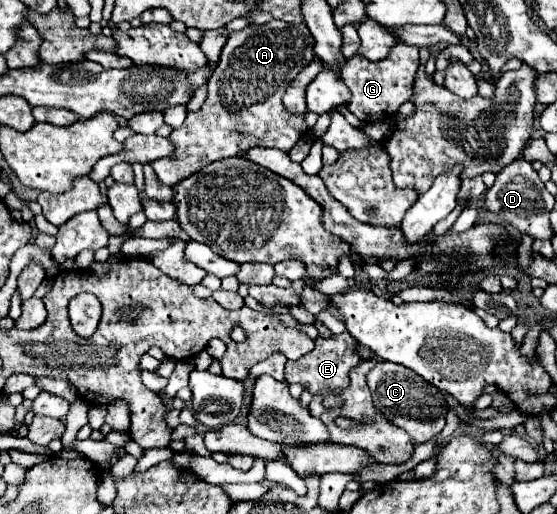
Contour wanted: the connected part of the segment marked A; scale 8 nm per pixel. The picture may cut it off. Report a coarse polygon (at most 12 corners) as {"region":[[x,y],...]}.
{"region":[[306,23],[234,31],[202,109],[152,163],[164,185],[306,135],[282,95],[314,61]]}

